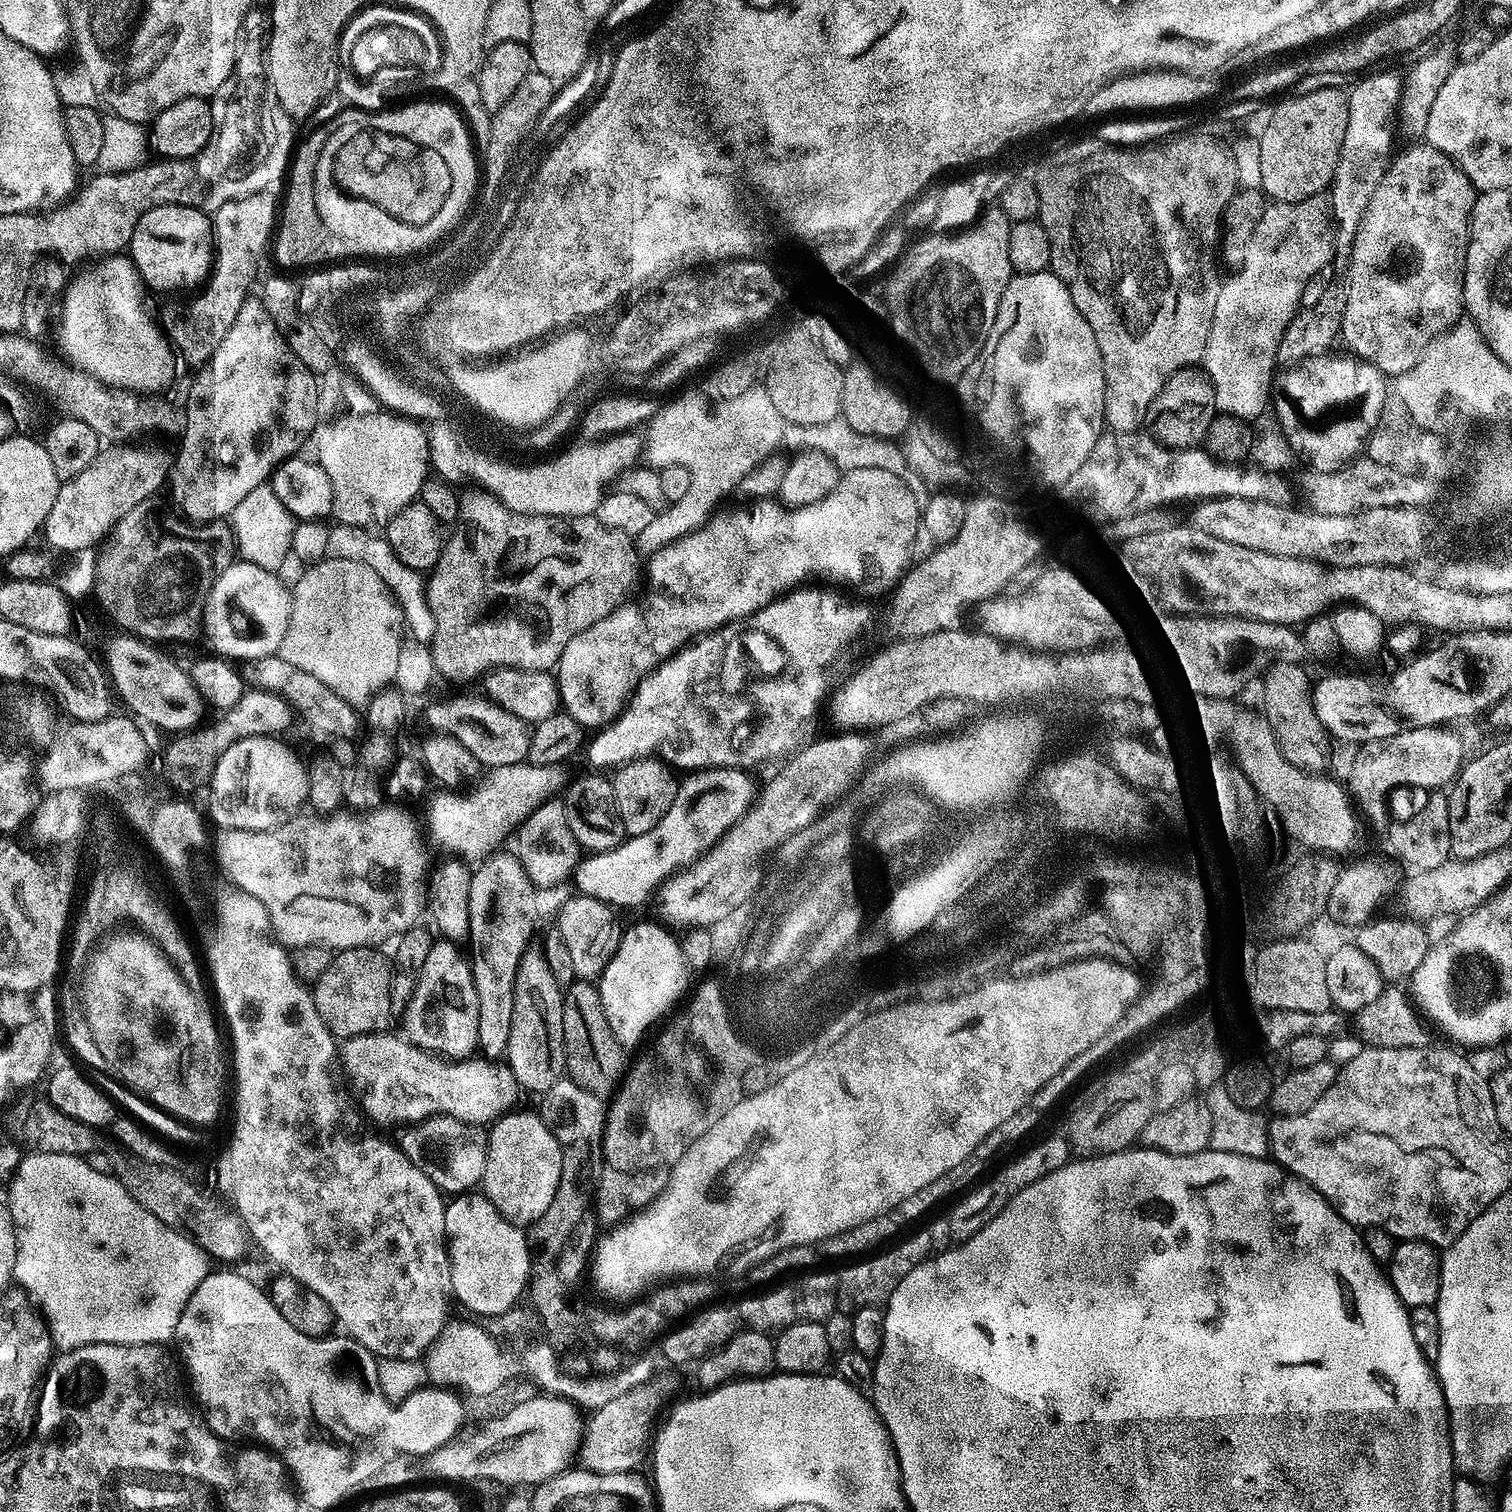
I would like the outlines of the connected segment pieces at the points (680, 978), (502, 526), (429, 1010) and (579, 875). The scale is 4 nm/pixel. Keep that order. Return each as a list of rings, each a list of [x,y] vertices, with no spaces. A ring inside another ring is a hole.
[[[646,924],[623,929],[620,944],[600,975],[598,987],[606,1022],[625,1050],[632,1050],[651,1024],[661,1019],[660,1024],[677,1007],[676,999],[684,992],[684,972],[686,965],[676,938]]]
[[[483,490],[468,492],[459,497],[460,510],[455,521],[456,533],[443,541],[440,557],[436,565],[426,576],[426,587],[422,595],[428,606],[428,613],[432,615],[432,638],[430,641],[430,655],[437,677],[445,676],[448,680],[472,680],[498,668],[517,668],[518,670],[534,670],[538,674],[547,673],[555,669],[560,663],[562,650],[582,630],[594,626],[602,618],[606,618],[619,604],[625,603],[628,590],[632,586],[632,579],[636,576],[636,568],[632,565],[633,553],[619,535],[602,527],[595,515],[591,516],[527,516],[510,510],[496,496]]]
[[[440,938],[432,943],[430,954],[426,954],[426,962],[422,962],[422,970],[416,977],[412,996],[402,1013],[402,1032],[411,1044],[427,1046],[453,1062],[469,1059],[480,1047],[478,990],[474,986],[471,963],[457,950],[457,945],[451,940]],[[455,980],[460,980],[460,992],[452,985]]]
[[[706,768],[685,775],[676,789],[676,797],[666,810],[666,814],[646,834],[628,836],[616,848],[608,852],[588,854],[576,865],[575,891],[581,896],[589,896],[611,906],[613,909],[636,908],[639,904],[649,903],[650,897],[669,876],[681,871],[685,866],[700,859],[709,848],[724,836],[726,830],[751,808],[758,793],[758,784],[751,780],[749,773],[742,768]]]

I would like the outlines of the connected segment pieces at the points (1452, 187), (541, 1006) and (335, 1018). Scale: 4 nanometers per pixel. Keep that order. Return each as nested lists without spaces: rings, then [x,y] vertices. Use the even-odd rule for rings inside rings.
[[[1416,142],[1413,148],[1408,148],[1400,157],[1389,163],[1388,169],[1380,185],[1374,190],[1366,210],[1362,214],[1362,222],[1356,231],[1354,246],[1352,247],[1352,261],[1348,267],[1348,290],[1345,317],[1342,319],[1340,336],[1348,343],[1347,351],[1355,354],[1359,359],[1372,364],[1386,375],[1400,375],[1410,371],[1420,360],[1426,346],[1437,336],[1447,332],[1453,324],[1461,319],[1464,312],[1464,263],[1468,249],[1468,221],[1472,218],[1472,207],[1478,195],[1477,189],[1466,178],[1466,174],[1442,150],[1427,142]]]
[[[528,946],[516,967],[514,978],[514,1012],[510,1014],[510,1042],[506,1053],[508,1069],[525,1093],[543,1094],[566,1072],[564,1067],[564,1027],[562,1010],[564,992],[554,982],[543,947]]]
[[[379,947],[345,948],[333,955],[330,966],[322,978],[318,978],[311,989],[314,1006],[322,1018],[322,1022],[337,1038],[349,1036],[365,1036],[367,1032],[387,1032],[388,1023],[394,1019],[392,1003],[390,1002],[390,982],[394,971],[393,965],[383,956]]]

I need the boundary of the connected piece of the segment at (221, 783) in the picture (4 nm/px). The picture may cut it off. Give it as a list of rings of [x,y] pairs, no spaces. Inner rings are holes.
[[[275,736],[242,738],[218,758],[206,788],[208,812],[217,829],[265,832],[282,826],[305,807],[308,769],[299,754],[282,741]]]

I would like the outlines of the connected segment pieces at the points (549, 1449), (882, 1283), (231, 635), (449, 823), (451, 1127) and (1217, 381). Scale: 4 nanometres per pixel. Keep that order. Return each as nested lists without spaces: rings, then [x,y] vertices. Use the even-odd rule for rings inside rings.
[[[536,1395],[528,1402],[514,1406],[509,1413],[494,1420],[485,1420],[480,1424],[481,1428],[473,1430],[469,1436],[457,1435],[450,1442],[446,1442],[439,1452],[435,1452],[431,1459],[427,1460],[425,1470],[432,1475],[436,1482],[452,1482],[448,1480],[469,1480],[475,1482],[482,1479],[496,1480],[505,1486],[511,1484],[529,1484],[535,1486],[544,1484],[550,1478],[561,1476],[573,1467],[580,1451],[580,1441],[584,1438],[585,1417],[581,1409],[563,1395],[545,1396]]]
[[[920,1230],[920,1232],[914,1233],[909,1240],[895,1244],[893,1243],[887,1250],[877,1251],[867,1258],[857,1259],[844,1266],[849,1266],[849,1268],[839,1269],[840,1285],[836,1302],[841,1313],[851,1314],[859,1311],[860,1308],[887,1305],[890,1294],[898,1286],[898,1282],[902,1282],[902,1278],[906,1278],[906,1274],[910,1274],[910,1270],[914,1270],[914,1266],[929,1259],[932,1252],[930,1234],[927,1230]]]
[[[237,559],[214,582],[210,594],[204,603],[204,618],[202,632],[208,635],[208,644],[213,653],[227,658],[229,661],[245,660],[251,662],[261,660],[267,656],[275,656],[282,644],[282,638],[287,628],[287,618],[290,612],[290,592],[280,581],[281,577],[275,572],[262,570],[260,566],[254,566],[250,562]]]
[[[527,762],[498,766],[487,769],[469,792],[440,790],[428,804],[428,832],[433,842],[449,852],[449,857],[464,862],[479,862],[491,856],[530,813],[565,787],[564,770],[559,764],[538,766]]]
[[[441,1116],[429,1117],[409,1127],[405,1132],[408,1133],[400,1142],[401,1151],[405,1152],[443,1193],[464,1194],[483,1181],[488,1140],[487,1133],[481,1127],[450,1119],[449,1116]]]
[[[1327,195],[1311,196],[1293,204],[1269,203],[1254,238],[1246,250],[1244,265],[1221,283],[1218,290],[1218,306],[1214,306],[1214,322],[1210,326],[1210,338],[1206,338],[1206,354],[1202,361],[1214,386],[1216,407],[1223,415],[1249,418],[1260,416],[1270,404],[1270,393],[1274,387],[1274,373],[1278,363],[1276,351],[1282,342],[1283,332],[1300,308],[1302,290],[1310,278],[1320,274],[1327,264],[1332,263],[1334,251],[1334,219]]]

